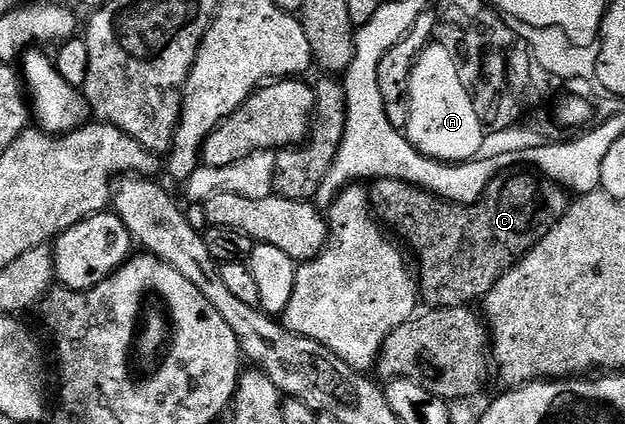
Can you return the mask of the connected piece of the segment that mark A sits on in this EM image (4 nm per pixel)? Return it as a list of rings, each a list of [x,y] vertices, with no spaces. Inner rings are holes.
[[[438,41],[428,44],[413,67],[409,89],[410,121],[404,130],[408,141],[436,161],[475,160],[485,141],[486,128],[480,121],[477,102],[466,87],[455,52]]]

